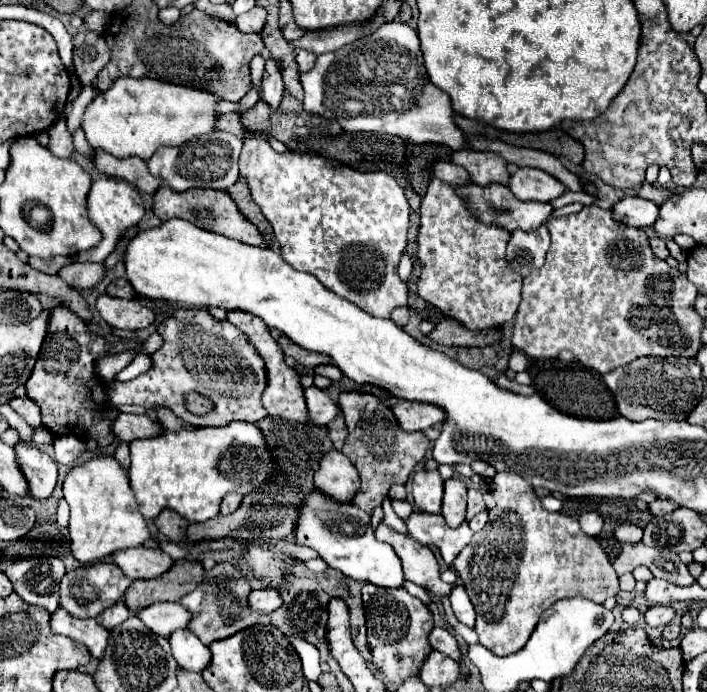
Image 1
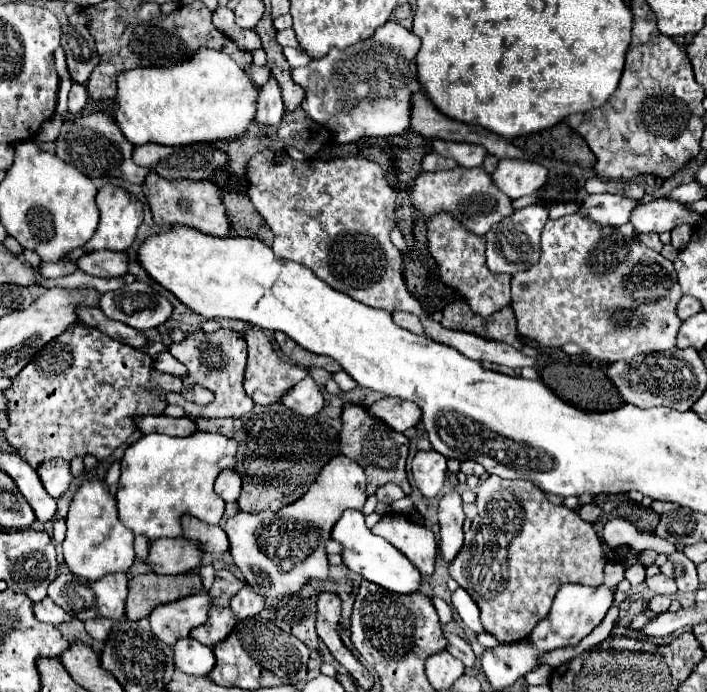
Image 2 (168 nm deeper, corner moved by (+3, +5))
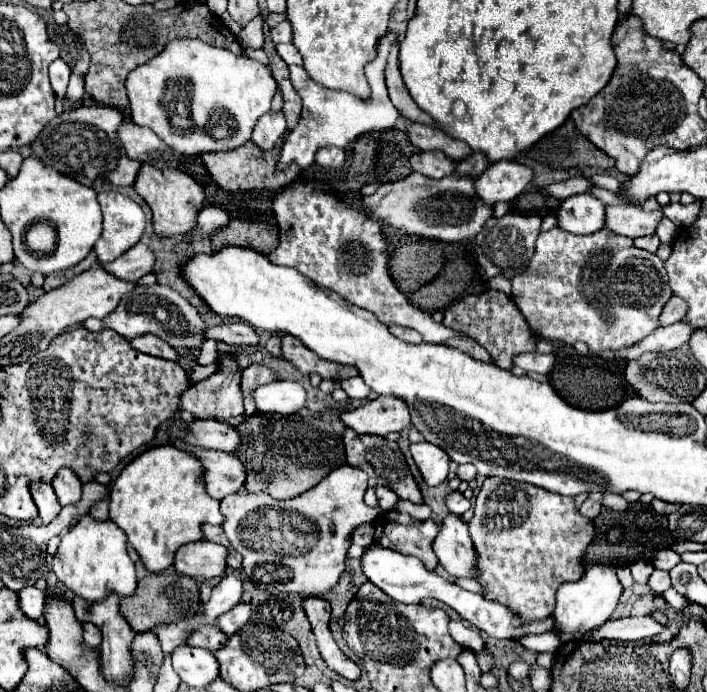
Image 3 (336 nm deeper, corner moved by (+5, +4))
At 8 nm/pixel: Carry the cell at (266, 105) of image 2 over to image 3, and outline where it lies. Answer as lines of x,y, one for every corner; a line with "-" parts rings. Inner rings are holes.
267,112
261,116
257,122
257,128
253,130
251,140
261,148
261,150
273,150
283,144
283,138
287,136
287,124
283,112

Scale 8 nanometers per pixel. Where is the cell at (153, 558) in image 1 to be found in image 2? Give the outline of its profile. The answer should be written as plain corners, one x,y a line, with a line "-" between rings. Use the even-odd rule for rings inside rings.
177,537
177,539
155,539
149,543
149,553
145,563
161,575
179,575
183,571
195,571
199,567
201,561
201,551
199,547
195,547
195,543
187,543
185,539

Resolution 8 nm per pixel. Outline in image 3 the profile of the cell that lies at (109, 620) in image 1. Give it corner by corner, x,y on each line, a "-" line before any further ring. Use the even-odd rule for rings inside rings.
85,622
83,624
83,640
87,646
91,646
93,650
97,650
101,646
101,630
91,624
91,622

